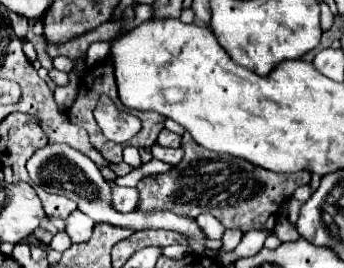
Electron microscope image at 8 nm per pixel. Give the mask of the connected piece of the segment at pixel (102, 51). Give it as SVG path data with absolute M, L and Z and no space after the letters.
M102 41L93 43L86 53L86 64L88 66L93 66L98 63L98 61L103 61L103 59L108 56L111 48L110 41Z

